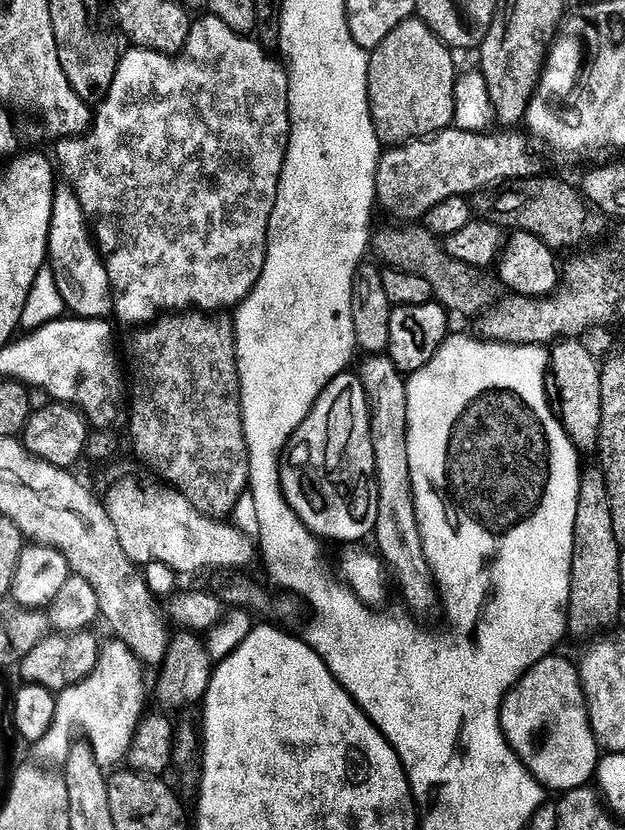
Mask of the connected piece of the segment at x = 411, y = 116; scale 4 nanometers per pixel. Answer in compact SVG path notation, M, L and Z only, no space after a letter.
M420 19L404 20L371 53L369 62L369 102L377 137L384 146L403 146L421 138L431 138L443 132L440 124L448 118L448 108L455 108L455 102L448 104L449 96L455 90L458 76L449 76L448 68L440 68L440 60L454 56L453 49L441 40L435 31Z

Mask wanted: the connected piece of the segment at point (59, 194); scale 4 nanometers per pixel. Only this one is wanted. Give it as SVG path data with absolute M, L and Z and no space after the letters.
M68 186L56 189L52 207L52 225L48 235L48 260L62 277L64 302L69 313L86 319L103 320L114 312L112 287L104 257L90 235L90 224L84 215L75 191Z

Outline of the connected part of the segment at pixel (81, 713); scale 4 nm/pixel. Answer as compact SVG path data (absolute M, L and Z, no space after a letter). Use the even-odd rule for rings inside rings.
M111 641L101 649L101 653L106 655L106 660L102 660L104 664L96 664L87 680L66 689L60 694L60 700L70 708L76 719L86 725L90 733L112 736L112 758L120 762L132 748L136 731L146 712L146 684L140 658L133 655L123 642ZM100 680L102 684L99 685Z

